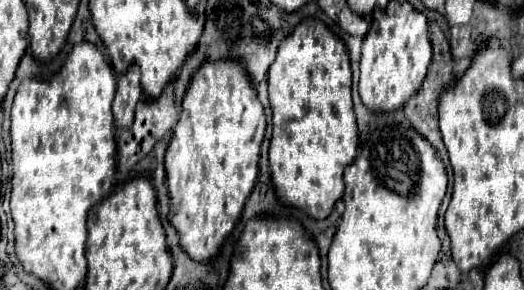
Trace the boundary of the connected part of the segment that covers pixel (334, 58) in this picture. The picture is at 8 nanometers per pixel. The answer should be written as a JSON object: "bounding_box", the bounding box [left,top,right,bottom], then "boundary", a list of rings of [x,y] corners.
{"bounding_box":[269,19,357,219],"boundary":[[[315,19],[301,21],[281,43],[273,67],[269,67],[269,101],[273,109],[273,137],[269,145],[271,179],[277,199],[283,205],[297,207],[313,219],[327,219],[343,195],[343,171],[357,155],[357,121],[351,101],[351,67],[345,43],[335,37],[325,23]]]}

